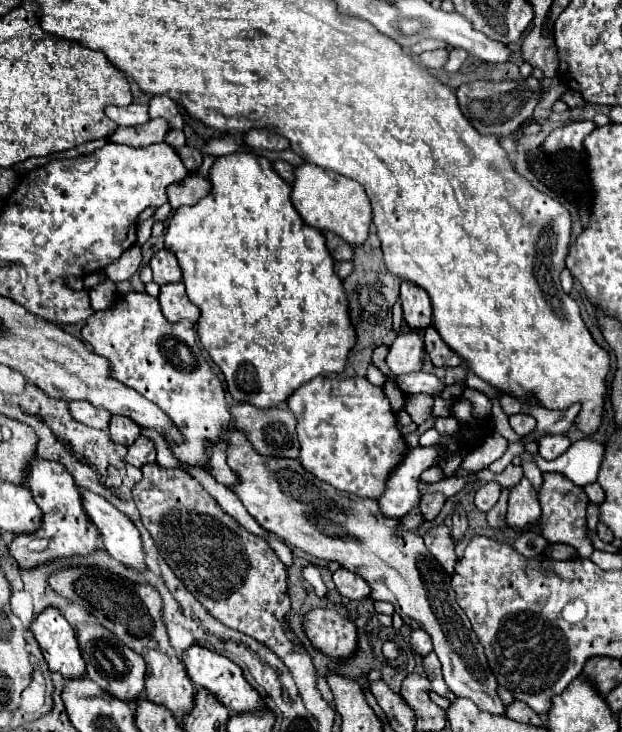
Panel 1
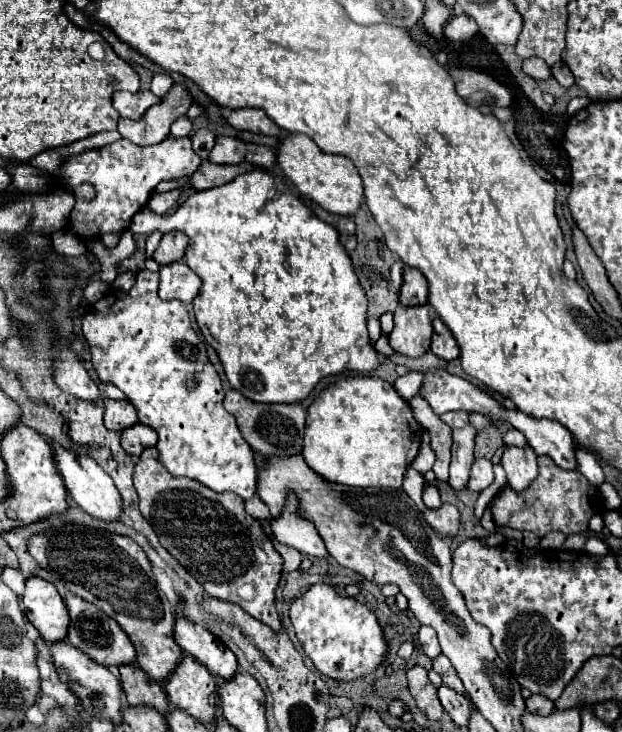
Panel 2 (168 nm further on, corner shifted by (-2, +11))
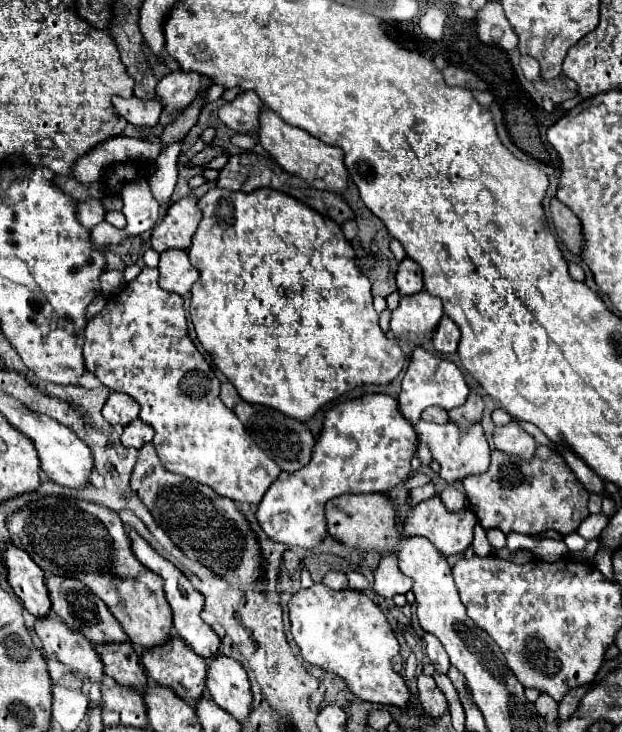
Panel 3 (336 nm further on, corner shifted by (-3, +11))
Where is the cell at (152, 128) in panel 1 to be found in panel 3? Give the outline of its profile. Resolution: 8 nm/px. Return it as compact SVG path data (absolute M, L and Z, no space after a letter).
M177 69L177 71L167 73L159 81L157 97L163 103L163 109L167 113L179 113L195 99L201 85L203 85L203 75Z

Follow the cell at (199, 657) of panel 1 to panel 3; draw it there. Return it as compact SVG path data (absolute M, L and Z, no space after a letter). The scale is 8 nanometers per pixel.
M129 529L129 537L131 537L131 551L133 551L133 555L141 561L141 565L145 565L147 569L151 569L153 573L157 573L157 575L163 577L163 583L165 583L163 589L165 589L165 597L167 597L167 601L169 601L169 605L171 605L171 609L173 609L173 627L175 627L177 635L179 635L193 651L197 651L201 657L205 657L205 659L215 657L217 651L219 651L221 639L219 639L219 635L199 617L199 613L201 613L201 609L203 609L203 603L205 603L203 595L191 585L191 581L189 581L171 561L163 559L137 531Z

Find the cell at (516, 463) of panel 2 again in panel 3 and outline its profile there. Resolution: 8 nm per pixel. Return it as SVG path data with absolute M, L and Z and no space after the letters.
M513 419L507 425L495 427L493 431L493 443L497 449L505 451L505 453L515 453L519 457L533 457L533 451L537 447L535 439Z

